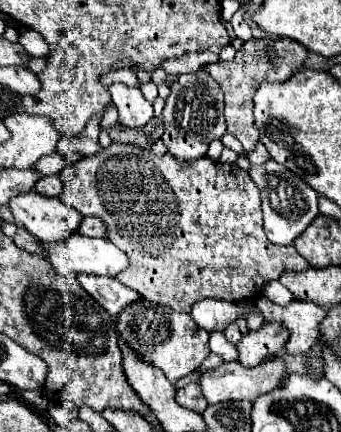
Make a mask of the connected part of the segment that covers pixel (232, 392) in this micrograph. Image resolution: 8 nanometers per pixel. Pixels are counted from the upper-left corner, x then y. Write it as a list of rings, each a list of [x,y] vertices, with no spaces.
[[[274,357],[274,359],[266,359],[266,363],[260,363],[260,367],[254,367],[254,369],[242,369],[238,361],[222,363],[218,369],[206,371],[200,379],[200,385],[206,401],[214,405],[218,401],[230,401],[230,399],[254,401],[258,395],[278,389],[280,383],[284,383],[284,379],[286,379],[286,363],[280,357]]]

